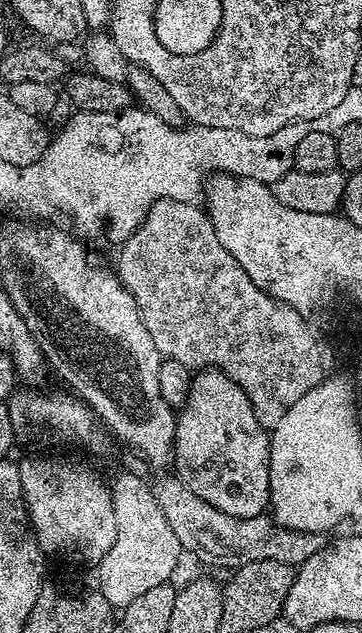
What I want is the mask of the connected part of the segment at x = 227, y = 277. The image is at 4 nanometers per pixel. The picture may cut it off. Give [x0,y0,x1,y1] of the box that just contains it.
[114,199,326,431]

